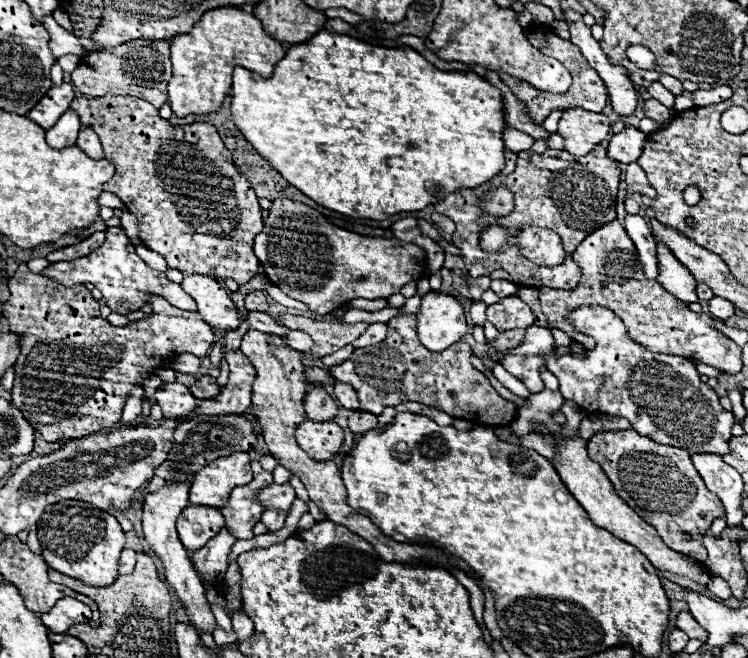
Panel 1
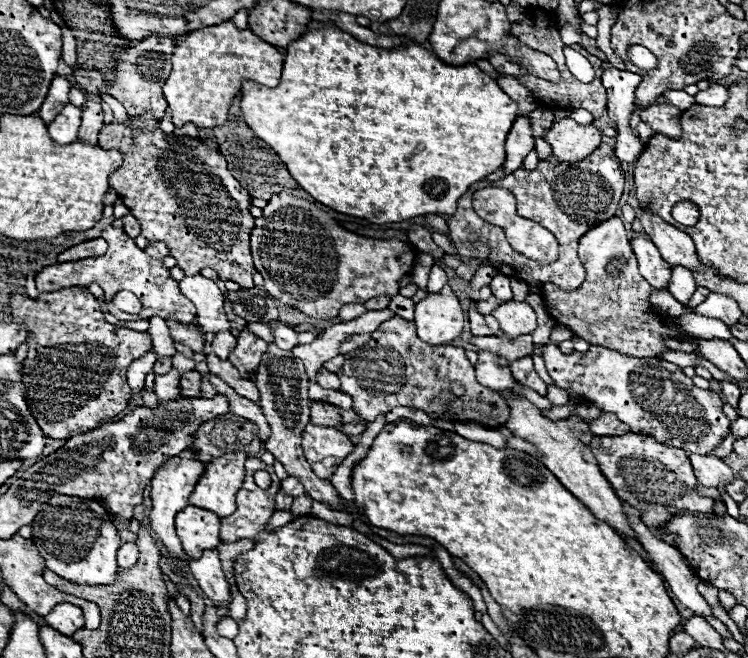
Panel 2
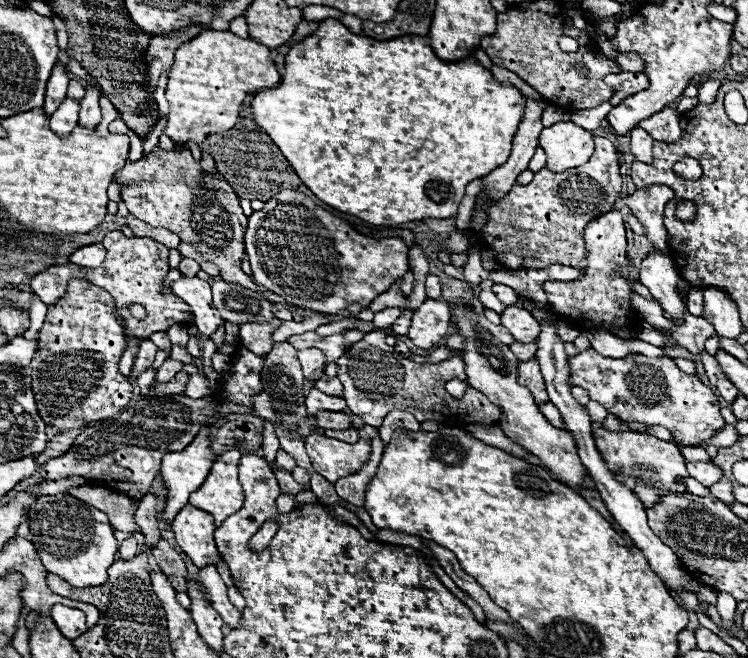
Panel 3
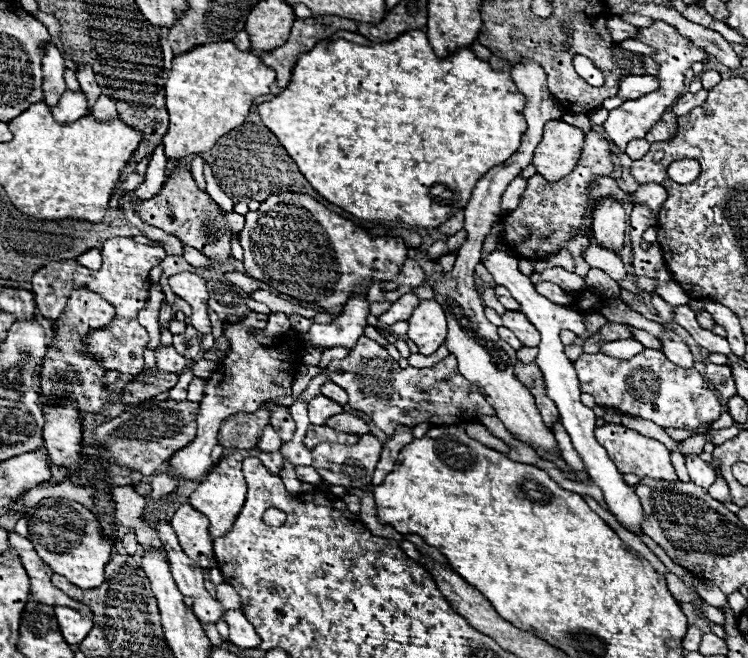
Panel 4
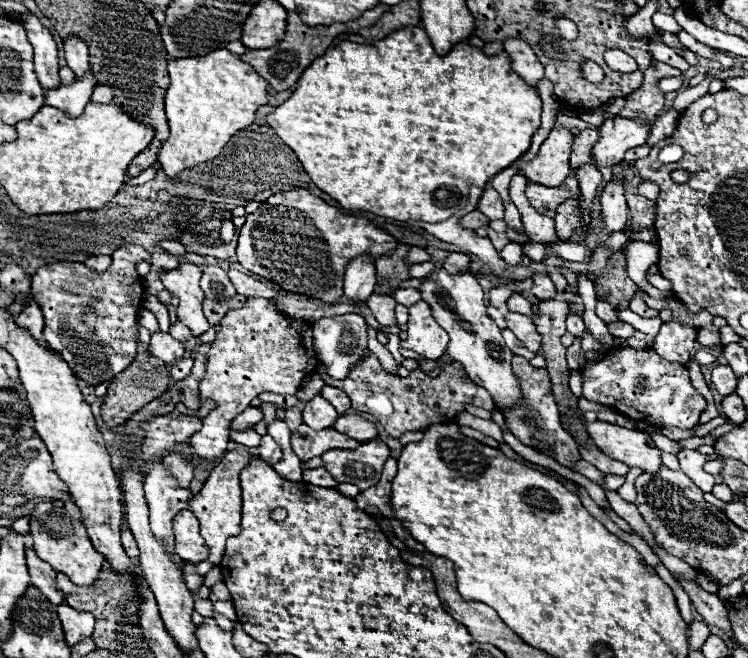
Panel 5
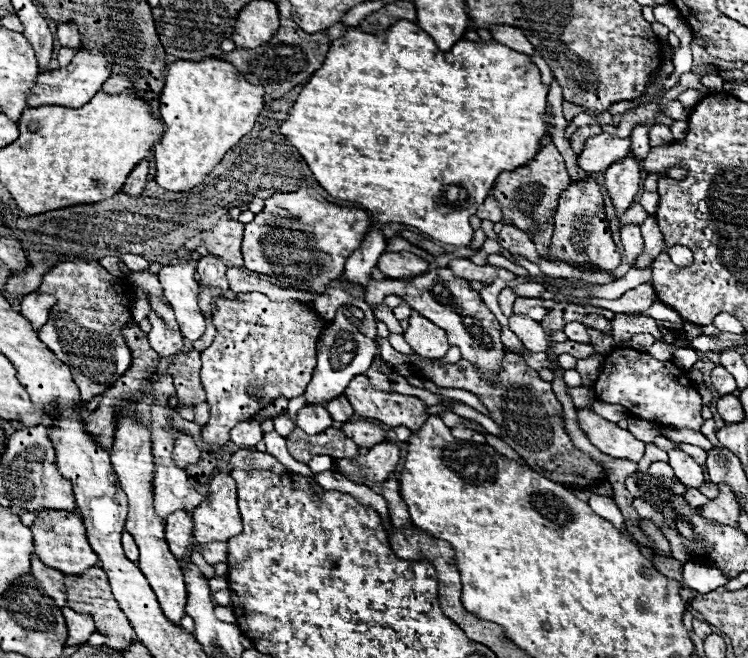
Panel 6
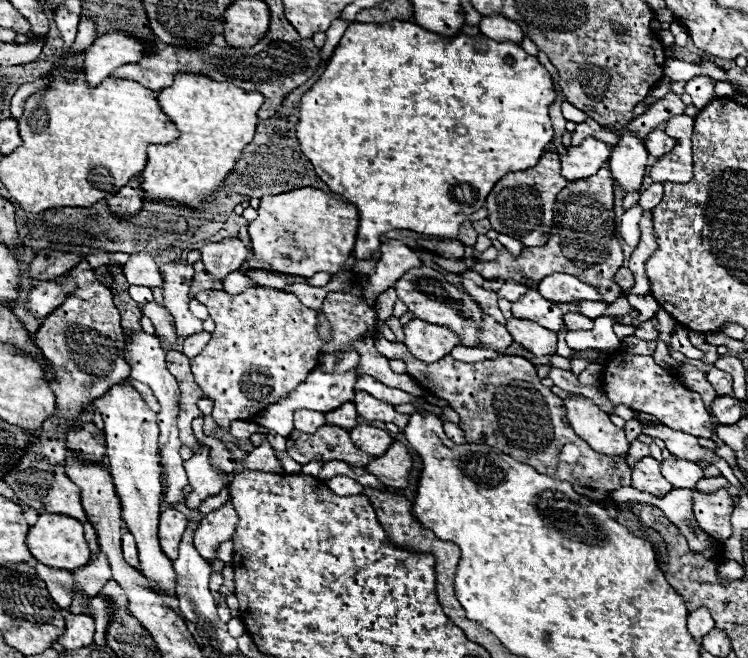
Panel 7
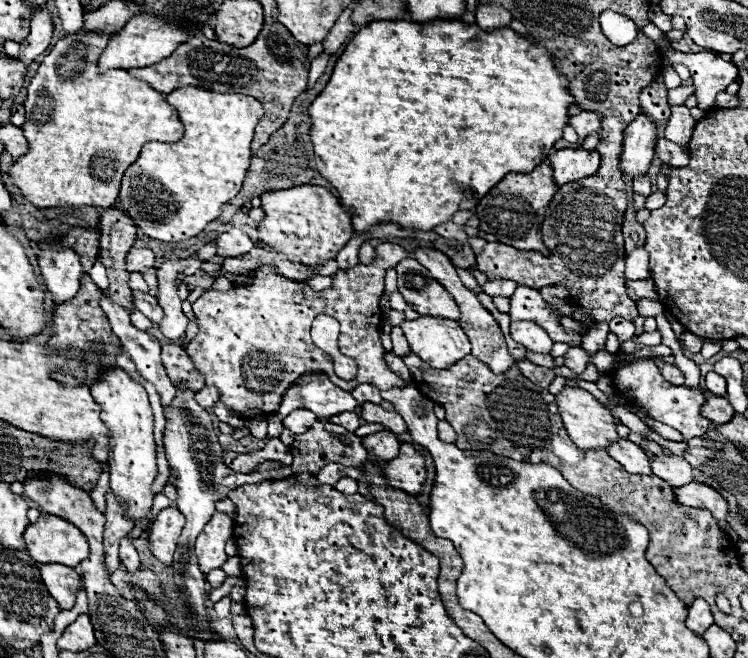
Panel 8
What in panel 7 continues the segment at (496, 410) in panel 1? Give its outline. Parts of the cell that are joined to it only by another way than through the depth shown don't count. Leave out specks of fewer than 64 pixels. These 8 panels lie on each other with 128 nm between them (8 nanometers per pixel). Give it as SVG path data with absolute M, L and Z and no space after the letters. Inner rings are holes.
M356 392L356 398L354 398L354 404L356 404L356 410L358 410L358 416L366 418L366 420L380 420L380 422L392 422L396 424L398 428L404 428L408 424L408 414L398 414L392 404L386 404L386 402L380 402L376 400L374 396L366 394L366 392Z

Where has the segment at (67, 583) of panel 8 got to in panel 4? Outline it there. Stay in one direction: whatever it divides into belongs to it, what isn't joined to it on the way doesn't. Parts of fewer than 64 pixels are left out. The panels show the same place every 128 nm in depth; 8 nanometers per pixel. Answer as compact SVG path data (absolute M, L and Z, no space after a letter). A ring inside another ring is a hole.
M12 532L10 534L10 548L18 550L18 554L20 554L20 560L22 560L22 564L24 564L28 576L30 576L30 596L36 602L42 602L42 604L48 604L48 606L76 608L76 602L72 598L68 598L66 594L62 594L62 590L52 586L52 582L50 582L52 570L36 556L30 540Z

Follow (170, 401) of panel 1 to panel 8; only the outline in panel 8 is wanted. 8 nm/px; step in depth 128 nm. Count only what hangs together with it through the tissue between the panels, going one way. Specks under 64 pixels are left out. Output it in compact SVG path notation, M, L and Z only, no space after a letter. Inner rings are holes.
M138 290L132 296L134 296L134 308L136 310L140 310L152 322L160 322L162 320L162 308L158 306L154 296L150 296L148 292L138 292Z

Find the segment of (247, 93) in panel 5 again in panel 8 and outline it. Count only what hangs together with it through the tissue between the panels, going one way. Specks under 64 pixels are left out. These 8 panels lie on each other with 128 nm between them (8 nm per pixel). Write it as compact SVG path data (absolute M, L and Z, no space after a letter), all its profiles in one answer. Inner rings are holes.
M194 86L174 90L166 96L166 100L178 110L186 132L174 144L148 142L142 146L138 160L124 172L116 206L134 220L144 236L182 242L198 236L208 222L216 220L222 214L222 206L240 192L252 158L250 142L254 128L264 110L256 98L248 98L244 94L218 94L210 90L198 90Z

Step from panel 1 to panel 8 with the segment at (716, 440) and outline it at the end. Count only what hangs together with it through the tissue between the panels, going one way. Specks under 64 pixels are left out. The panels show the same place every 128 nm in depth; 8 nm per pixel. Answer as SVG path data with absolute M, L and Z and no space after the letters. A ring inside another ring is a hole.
M644 358L644 360L632 362L630 366L620 368L620 370L614 374L614 382L616 382L616 388L618 388L618 392L620 392L622 396L640 402L640 404L650 412L650 416L652 416L654 420L672 426L672 428L678 430L686 440L704 436L704 434L708 432L710 420L702 418L702 414L698 414L702 402L706 402L702 388L674 386L674 384L666 382L664 376L660 374L658 366L654 364L654 360Z

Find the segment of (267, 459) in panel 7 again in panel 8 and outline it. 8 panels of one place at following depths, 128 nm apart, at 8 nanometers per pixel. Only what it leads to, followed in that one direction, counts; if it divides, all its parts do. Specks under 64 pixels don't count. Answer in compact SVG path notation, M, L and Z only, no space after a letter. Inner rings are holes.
M262 416L252 417L245 421L245 427L257 439L264 439L268 436L267 426L268 423Z

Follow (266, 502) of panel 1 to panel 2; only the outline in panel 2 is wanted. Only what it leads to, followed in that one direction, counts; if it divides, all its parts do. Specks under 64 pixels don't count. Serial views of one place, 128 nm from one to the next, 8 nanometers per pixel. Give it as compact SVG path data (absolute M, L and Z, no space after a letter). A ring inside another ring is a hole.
M288 476L286 480L282 480L282 492L296 498L298 494L304 494L306 490L302 488L302 482L296 476Z

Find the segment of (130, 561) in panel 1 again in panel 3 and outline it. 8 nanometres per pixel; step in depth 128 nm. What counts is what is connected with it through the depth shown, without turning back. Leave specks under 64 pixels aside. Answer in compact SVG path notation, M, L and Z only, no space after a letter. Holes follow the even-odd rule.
M134 536L126 538L120 544L120 558L132 558L132 556L136 556L136 552L138 552L138 540Z

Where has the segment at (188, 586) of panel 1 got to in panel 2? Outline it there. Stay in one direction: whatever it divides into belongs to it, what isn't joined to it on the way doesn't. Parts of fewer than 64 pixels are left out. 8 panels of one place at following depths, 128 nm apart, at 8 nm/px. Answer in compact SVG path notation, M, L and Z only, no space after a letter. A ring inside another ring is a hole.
M184 450L182 454L166 460L158 472L154 474L152 478L152 490L150 490L150 496L152 496L152 510L150 510L150 528L154 532L154 536L168 548L168 552L176 558L178 564L180 558L184 556L184 550L182 550L182 544L178 542L178 536L174 532L174 516L188 506L188 496L192 494L196 482L200 480L202 472L204 472L204 462L198 462L198 456L194 454L194 450Z

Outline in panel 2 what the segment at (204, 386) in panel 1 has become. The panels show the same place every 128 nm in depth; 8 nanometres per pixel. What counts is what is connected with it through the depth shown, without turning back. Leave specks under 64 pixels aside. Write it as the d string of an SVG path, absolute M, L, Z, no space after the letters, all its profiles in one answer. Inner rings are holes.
M184 372L180 378L180 394L183 397L198 398L200 396L200 374L198 372Z

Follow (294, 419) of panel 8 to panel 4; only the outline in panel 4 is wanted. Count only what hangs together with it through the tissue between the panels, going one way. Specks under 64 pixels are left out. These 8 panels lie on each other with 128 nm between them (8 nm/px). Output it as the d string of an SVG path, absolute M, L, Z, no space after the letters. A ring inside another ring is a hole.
M316 396L308 402L308 416L310 416L310 424L316 424L316 426L324 426L328 418L332 418L334 414L340 414L344 412L342 406L338 406L336 402L330 402L330 398L324 398L324 396Z

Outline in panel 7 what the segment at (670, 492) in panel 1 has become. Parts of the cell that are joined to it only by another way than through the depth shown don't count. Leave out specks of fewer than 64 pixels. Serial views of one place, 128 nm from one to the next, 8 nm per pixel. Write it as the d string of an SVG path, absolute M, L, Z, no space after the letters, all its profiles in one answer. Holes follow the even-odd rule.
M570 396L564 398L566 420L592 450L608 456L626 456L630 442L622 428L610 422L610 416L602 412L590 398Z

